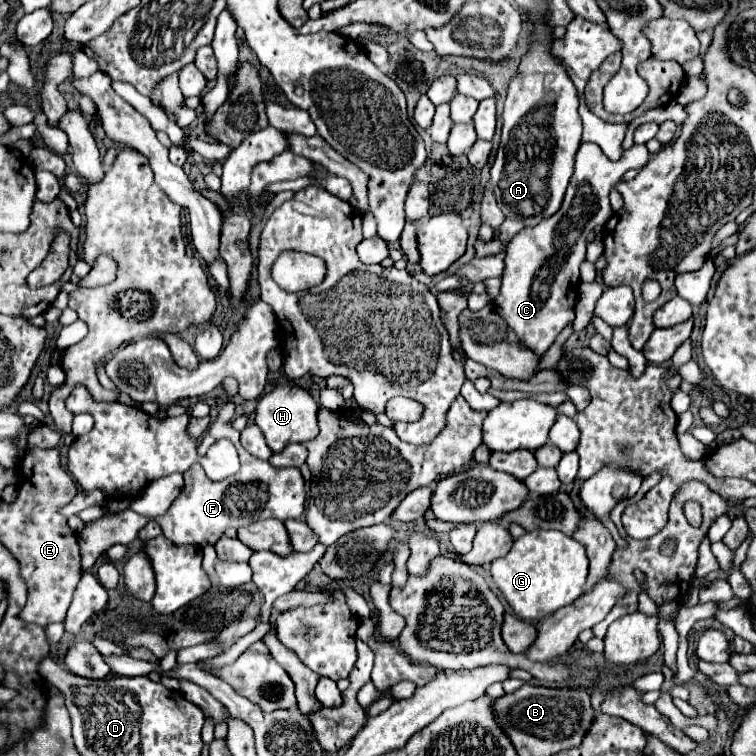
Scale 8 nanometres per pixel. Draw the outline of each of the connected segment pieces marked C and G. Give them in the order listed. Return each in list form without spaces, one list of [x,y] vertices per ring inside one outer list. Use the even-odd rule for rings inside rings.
[[[582,142],[576,152],[574,176],[560,212],[540,222],[536,228],[520,230],[506,246],[506,268],[502,274],[500,294],[494,298],[496,312],[514,330],[520,342],[534,354],[544,354],[562,332],[562,328],[574,320],[578,268],[586,258],[586,244],[596,226],[610,220],[612,208],[608,202],[610,188],[630,168],[640,170],[648,162],[648,150],[644,144],[634,144],[622,152],[618,162],[604,156],[598,144]]]
[[[540,530],[520,536],[506,556],[492,562],[490,572],[496,588],[502,592],[516,616],[522,620],[540,620],[568,604],[574,604],[574,600],[584,594],[588,558],[584,546],[574,538],[556,530]]]

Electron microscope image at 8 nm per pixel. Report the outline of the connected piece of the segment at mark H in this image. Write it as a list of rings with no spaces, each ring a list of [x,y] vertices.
[[[276,384],[260,398],[256,406],[256,426],[264,432],[270,450],[280,452],[284,446],[292,442],[306,442],[316,436],[318,432],[316,414],[318,414],[318,404],[306,390],[288,384]]]

